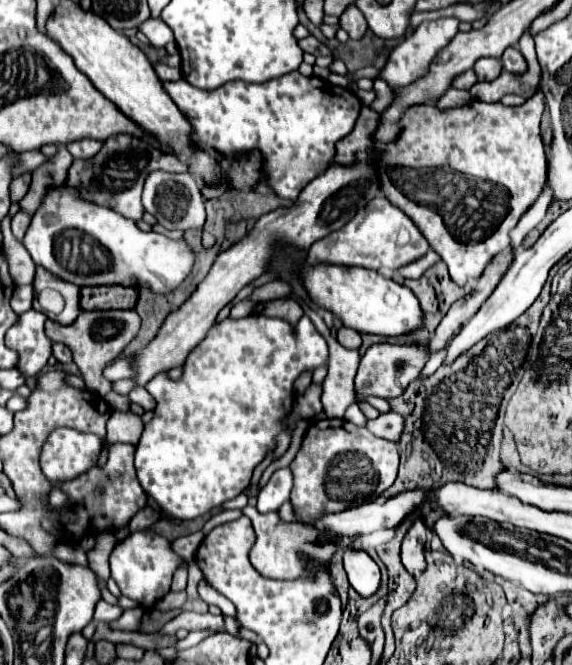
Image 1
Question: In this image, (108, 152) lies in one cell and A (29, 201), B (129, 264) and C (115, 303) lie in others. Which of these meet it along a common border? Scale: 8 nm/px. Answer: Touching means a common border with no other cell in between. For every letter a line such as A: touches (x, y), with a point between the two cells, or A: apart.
A: touches (67, 172)
B: touches (98, 204)
C: apart

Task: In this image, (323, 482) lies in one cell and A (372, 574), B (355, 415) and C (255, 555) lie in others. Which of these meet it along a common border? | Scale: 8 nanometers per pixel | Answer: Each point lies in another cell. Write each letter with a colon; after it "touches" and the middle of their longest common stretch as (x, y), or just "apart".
A: apart
B: touches (354, 423)
C: touches (305, 522)

